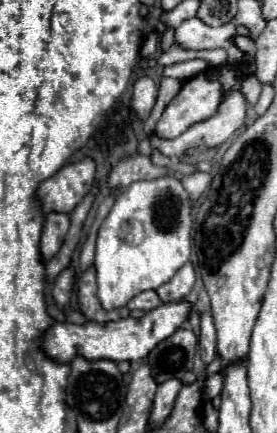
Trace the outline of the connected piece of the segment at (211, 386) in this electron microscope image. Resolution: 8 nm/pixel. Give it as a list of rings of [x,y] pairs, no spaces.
[[[219,372],[207,376],[207,380],[205,380],[205,388],[203,388],[203,392],[205,392],[207,398],[215,398],[215,396],[219,396],[219,394],[221,394],[221,388],[223,388],[223,376],[221,376]]]

